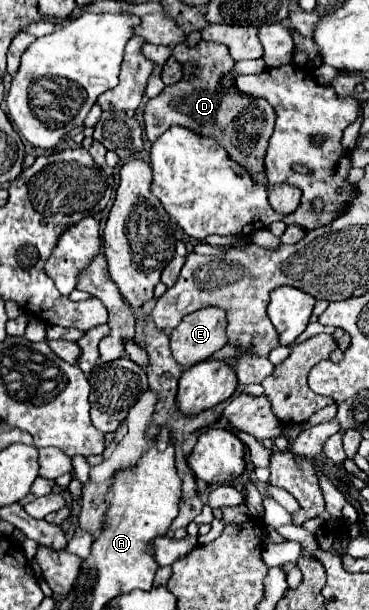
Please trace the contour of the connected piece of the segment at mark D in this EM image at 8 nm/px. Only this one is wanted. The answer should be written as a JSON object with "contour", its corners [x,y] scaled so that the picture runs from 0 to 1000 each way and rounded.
{"contour":[[[550,66],[528,79],[480,72],[469,79],[469,92],[480,95],[485,105],[523,102],[528,128],[491,131],[474,141],[447,141],[425,161],[409,161],[398,167],[393,220],[404,233],[420,233],[463,207],[496,207],[561,226],[583,226],[588,236],[615,246],[626,262],[637,262],[642,269],[675,279],[680,292],[696,302],[724,302],[713,266],[718,266],[729,226],[740,220],[740,203],[745,203],[740,177],[718,164],[686,164],[686,161],[653,157],[642,144],[610,148],[593,141],[593,128],[615,121],[637,105],[637,98],[621,92],[621,82],[604,72],[550,69]]]}

